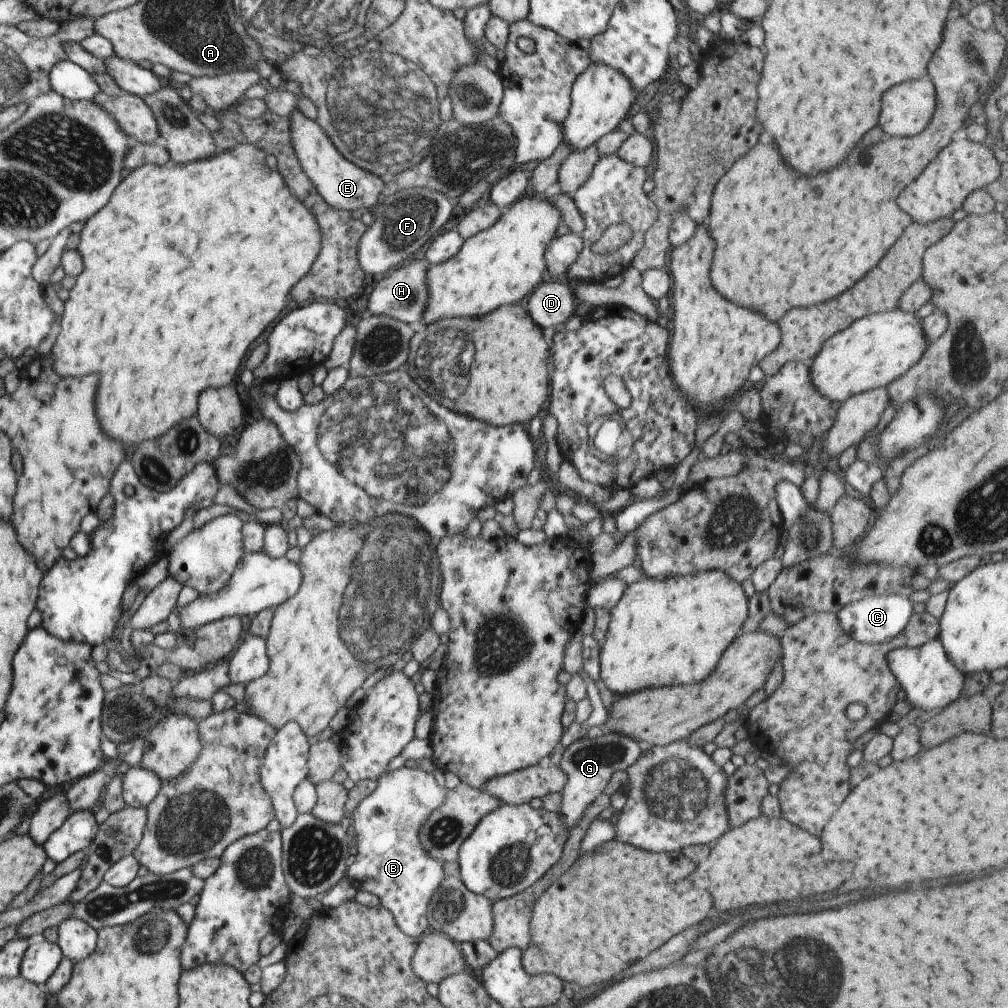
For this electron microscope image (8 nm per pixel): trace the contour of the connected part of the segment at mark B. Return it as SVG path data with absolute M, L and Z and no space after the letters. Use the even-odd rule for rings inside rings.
M420 767L384 771L377 780L377 787L355 808L352 834L356 836L358 853L356 861L347 868L346 876L360 882L360 891L372 892L380 899L381 905L393 914L396 924L407 934L419 940L429 931L426 912L433 899L436 888L443 881L444 864L431 857L420 844L418 833L431 812L442 806L445 801L445 788L436 783L433 774Z

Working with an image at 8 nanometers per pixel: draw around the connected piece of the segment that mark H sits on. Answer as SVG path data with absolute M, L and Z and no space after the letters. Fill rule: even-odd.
M410 258L406 264L390 269L369 294L368 312L372 315L386 315L414 326L419 324L429 301L428 268L428 262L425 259Z

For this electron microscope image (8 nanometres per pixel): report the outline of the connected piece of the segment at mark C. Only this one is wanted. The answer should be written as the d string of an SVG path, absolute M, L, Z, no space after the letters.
M882 594L864 597L862 600L842 606L837 612L841 629L855 641L861 643L881 643L903 631L914 614L913 604L903 595Z

